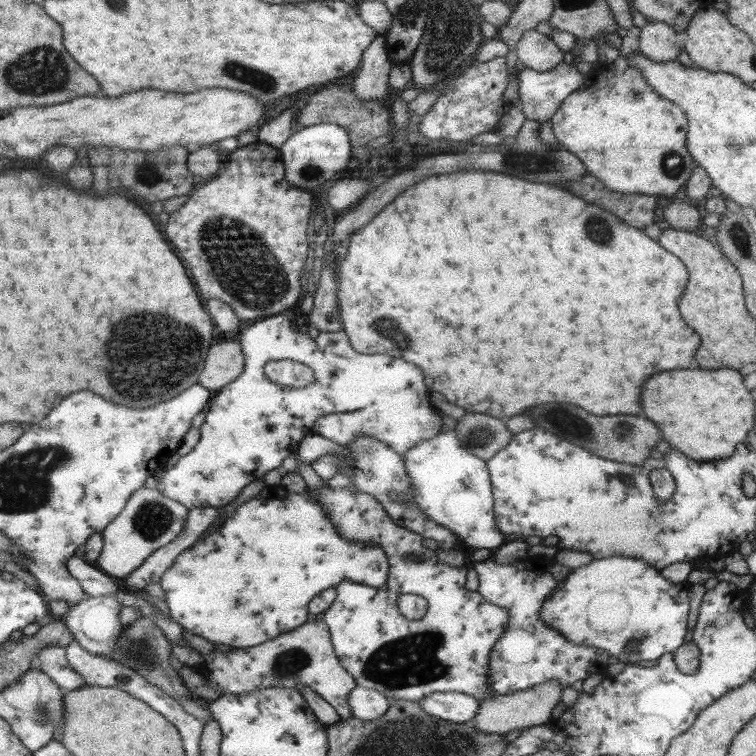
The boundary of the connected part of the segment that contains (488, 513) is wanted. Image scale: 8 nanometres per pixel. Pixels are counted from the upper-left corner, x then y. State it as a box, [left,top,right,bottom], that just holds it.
[389,428,505,550]

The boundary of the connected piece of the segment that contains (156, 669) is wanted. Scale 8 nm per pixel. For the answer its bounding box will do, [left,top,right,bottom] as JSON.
[110,617,213,724]

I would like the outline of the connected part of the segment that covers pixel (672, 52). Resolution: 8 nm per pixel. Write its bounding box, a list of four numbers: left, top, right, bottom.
[639,22,679,63]

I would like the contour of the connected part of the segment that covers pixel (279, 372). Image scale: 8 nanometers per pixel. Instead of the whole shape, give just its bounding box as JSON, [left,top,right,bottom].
[264,360,315,388]

